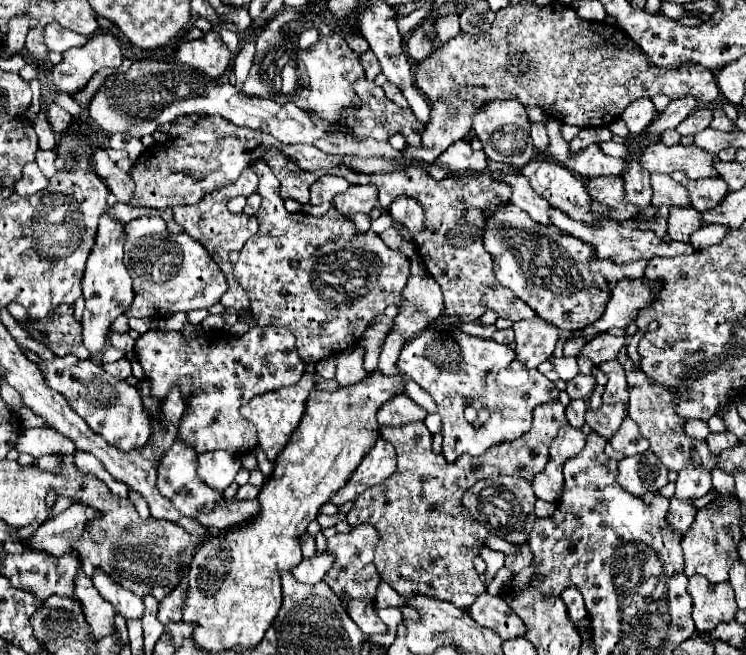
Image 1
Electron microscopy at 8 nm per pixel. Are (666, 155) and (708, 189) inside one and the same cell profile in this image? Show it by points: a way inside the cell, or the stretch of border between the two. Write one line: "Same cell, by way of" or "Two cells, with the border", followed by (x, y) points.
Two cells, with the border (671, 175), (674, 172), (680, 171), (683, 172), (683, 175), (686, 175), (688, 176), (688, 178), (691, 179), (717, 179), (717, 177), (720, 177)

